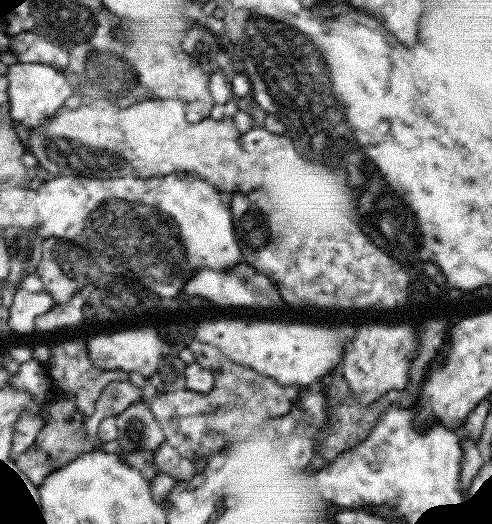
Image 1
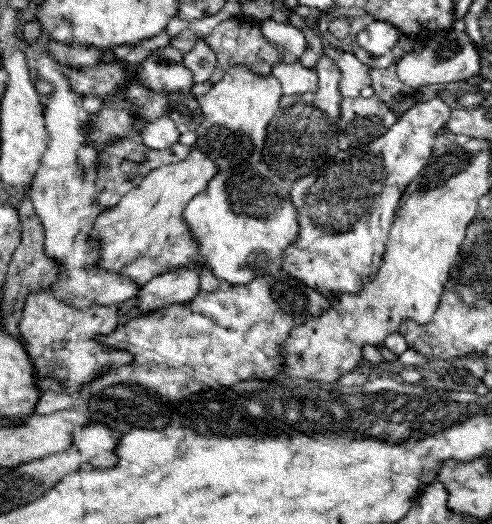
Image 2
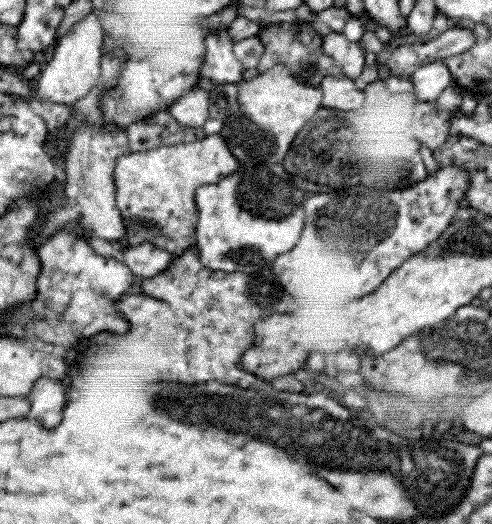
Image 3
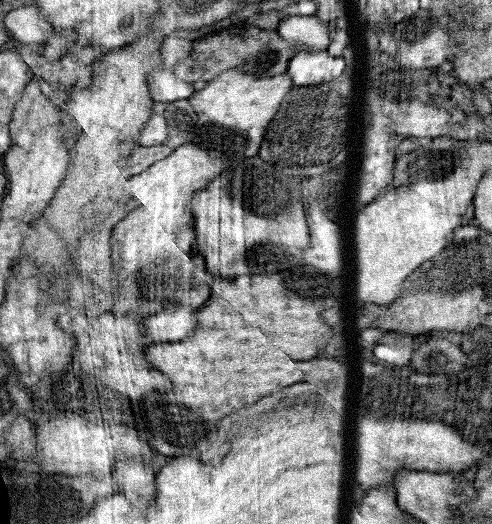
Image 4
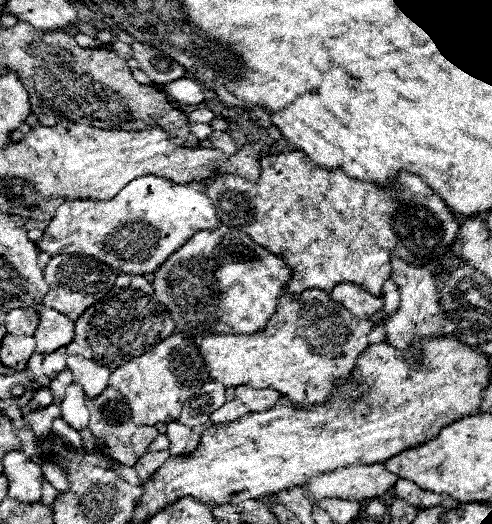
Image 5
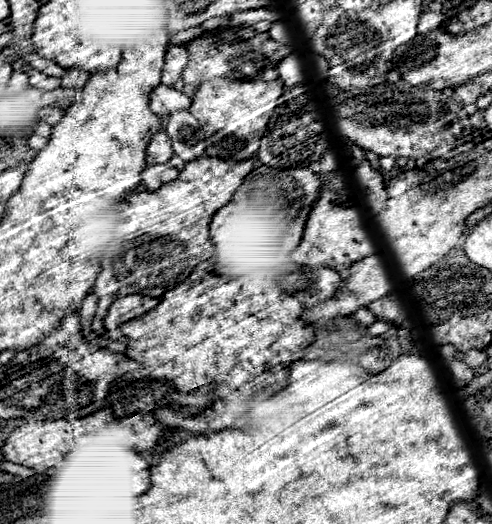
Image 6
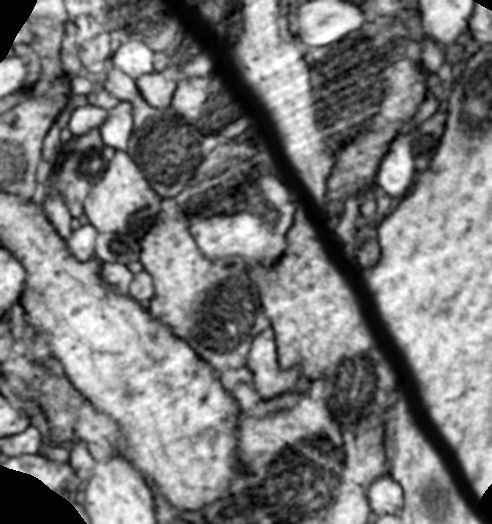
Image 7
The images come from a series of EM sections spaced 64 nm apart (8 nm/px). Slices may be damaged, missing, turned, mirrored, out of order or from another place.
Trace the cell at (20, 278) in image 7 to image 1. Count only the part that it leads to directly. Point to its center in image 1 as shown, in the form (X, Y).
(94, 503)

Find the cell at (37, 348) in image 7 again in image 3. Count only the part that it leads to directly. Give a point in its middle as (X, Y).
(73, 12)

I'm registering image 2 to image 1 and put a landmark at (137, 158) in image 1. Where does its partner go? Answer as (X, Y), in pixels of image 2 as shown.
(402, 231)

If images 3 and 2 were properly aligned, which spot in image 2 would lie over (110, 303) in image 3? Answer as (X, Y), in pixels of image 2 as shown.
(107, 345)

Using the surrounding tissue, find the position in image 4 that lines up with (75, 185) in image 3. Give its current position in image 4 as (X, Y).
(86, 268)

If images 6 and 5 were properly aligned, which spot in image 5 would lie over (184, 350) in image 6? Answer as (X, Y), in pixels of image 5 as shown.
(355, 232)

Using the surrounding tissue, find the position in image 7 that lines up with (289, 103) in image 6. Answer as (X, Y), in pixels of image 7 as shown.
(139, 153)

